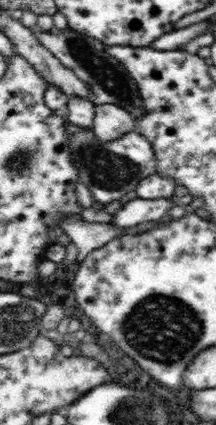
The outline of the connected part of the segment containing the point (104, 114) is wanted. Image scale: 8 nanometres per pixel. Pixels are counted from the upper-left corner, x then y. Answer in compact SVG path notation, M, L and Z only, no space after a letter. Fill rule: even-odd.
M116 104L96 105L94 114L92 132L104 142L115 140L136 128L136 117Z

